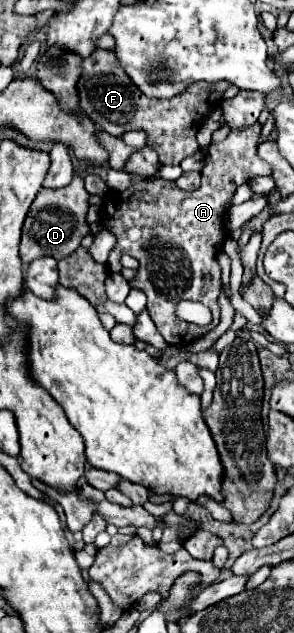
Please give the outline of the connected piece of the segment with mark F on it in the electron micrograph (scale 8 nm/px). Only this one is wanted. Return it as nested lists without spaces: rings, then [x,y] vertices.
[[[96,48],[88,58],[84,58],[82,74],[76,88],[80,94],[80,108],[96,122],[98,128],[112,136],[122,136],[128,130],[142,128],[148,132],[148,144],[152,144],[160,154],[160,162],[180,164],[186,156],[198,152],[196,128],[210,112],[218,108],[228,84],[194,82],[184,94],[172,100],[148,100],[144,98],[144,94],[140,94],[140,90],[136,90],[136,86],[132,86],[132,82],[128,82],[128,76],[124,74],[124,70],[120,70],[120,64],[116,64],[116,56],[112,54],[112,50]]]

